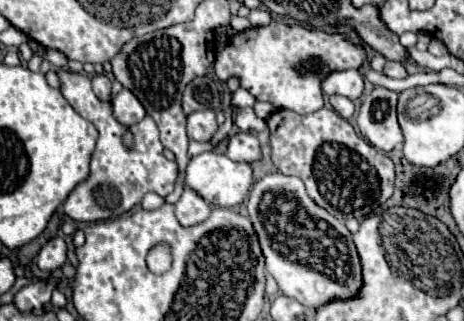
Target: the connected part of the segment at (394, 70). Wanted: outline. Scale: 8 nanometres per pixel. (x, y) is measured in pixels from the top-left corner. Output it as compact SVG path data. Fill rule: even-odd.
M388 61L386 67L384 67L384 73L392 79L406 79L408 77L408 71L402 63L396 63L396 61Z

